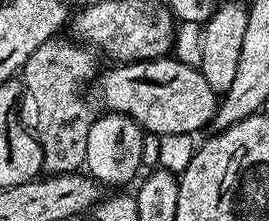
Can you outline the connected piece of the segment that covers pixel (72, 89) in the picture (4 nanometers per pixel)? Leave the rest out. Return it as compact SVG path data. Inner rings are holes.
M53 37L38 45L38 49L30 53L22 68L24 90L27 98L32 98L32 107L36 110L34 134L42 145L44 171L48 175L64 175L68 171L80 171L84 167L86 137L90 137L94 112L80 90L84 83L90 82L92 78L93 82L98 75L97 56L87 46L71 38L60 38Z

